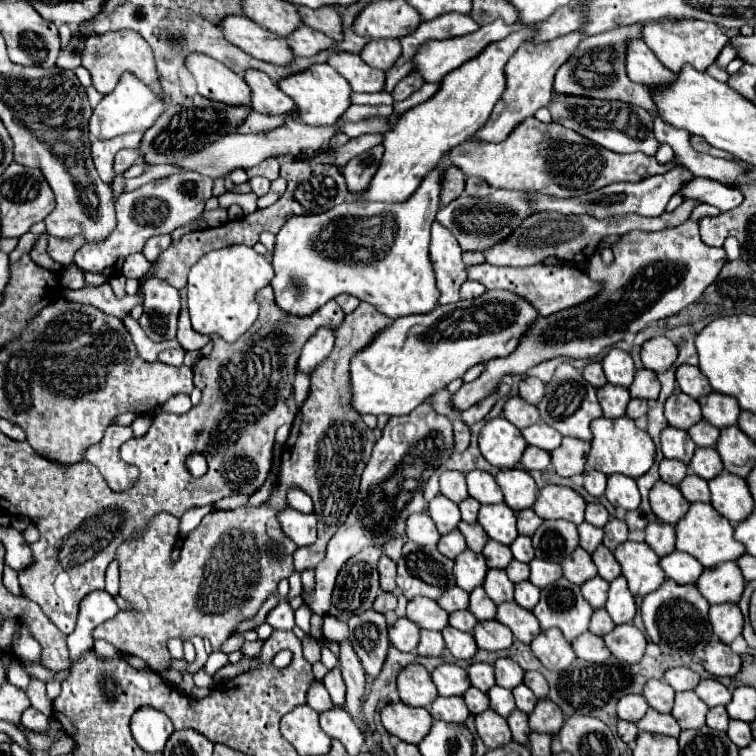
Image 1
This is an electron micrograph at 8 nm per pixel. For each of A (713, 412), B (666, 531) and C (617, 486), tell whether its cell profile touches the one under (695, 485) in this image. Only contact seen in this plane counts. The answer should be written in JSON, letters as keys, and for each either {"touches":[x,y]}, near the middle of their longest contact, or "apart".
{"A":"apart","B":"apart","C":"apart"}

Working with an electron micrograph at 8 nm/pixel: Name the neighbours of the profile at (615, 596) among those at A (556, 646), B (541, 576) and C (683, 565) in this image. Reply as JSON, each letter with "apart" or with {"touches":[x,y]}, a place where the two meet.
{"A":"apart","B":"apart","C":"apart"}

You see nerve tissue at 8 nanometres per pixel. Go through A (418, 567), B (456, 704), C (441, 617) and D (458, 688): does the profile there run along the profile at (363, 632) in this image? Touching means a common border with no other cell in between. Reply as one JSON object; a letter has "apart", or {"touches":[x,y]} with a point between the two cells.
{"A":"apart","B":"apart","C":"apart","D":"apart"}

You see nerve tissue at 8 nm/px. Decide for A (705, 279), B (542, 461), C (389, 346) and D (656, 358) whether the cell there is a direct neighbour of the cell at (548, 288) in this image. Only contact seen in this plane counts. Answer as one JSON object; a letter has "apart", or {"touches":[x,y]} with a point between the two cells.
{"A":{"touches":[580,302]},"B":"apart","C":{"touches":[517,296]},"D":"apart"}

